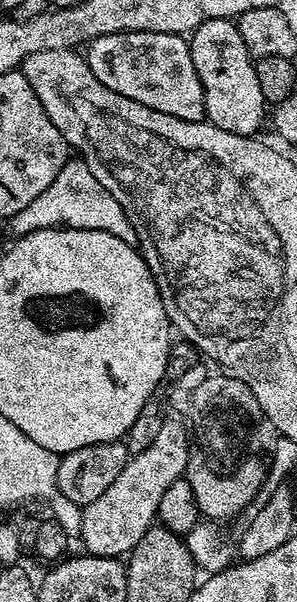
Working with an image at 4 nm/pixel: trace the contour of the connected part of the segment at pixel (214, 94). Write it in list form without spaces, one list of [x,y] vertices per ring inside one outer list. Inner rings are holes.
[[[210,19],[195,28],[189,39],[193,69],[197,69],[197,77],[201,81],[201,89],[205,93],[205,119],[217,129],[225,129],[225,133],[254,136],[255,130],[263,123],[263,107],[265,100],[261,93],[261,81],[255,68],[249,49],[245,49],[245,41],[241,41],[238,22],[230,19]]]

